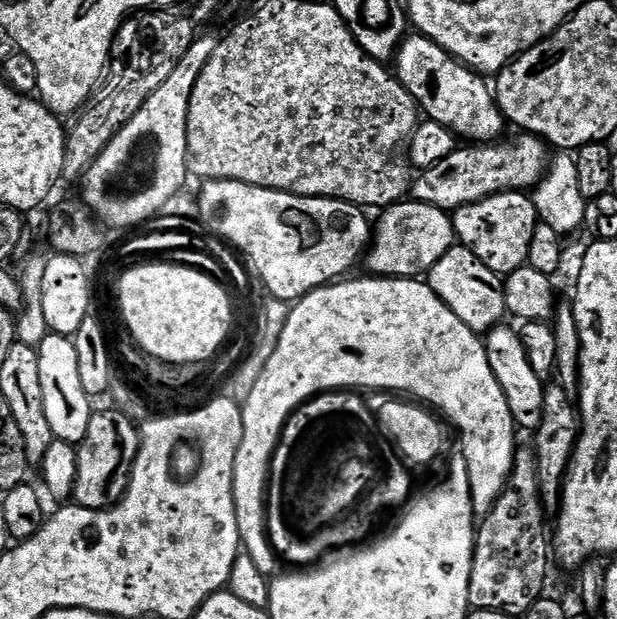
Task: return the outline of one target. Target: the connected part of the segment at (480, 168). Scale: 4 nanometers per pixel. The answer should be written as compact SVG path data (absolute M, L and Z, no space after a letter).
M521 132L520 137L513 141L501 140L499 143L472 143L463 149L457 147L452 150L446 159L434 163L434 167L421 169L413 176L410 197L413 201L421 201L427 205L433 205L445 211L455 211L466 207L470 203L478 203L487 197L493 197L496 193L514 193L517 191L532 191L547 174L550 164L549 146L539 137L533 137L531 133Z

